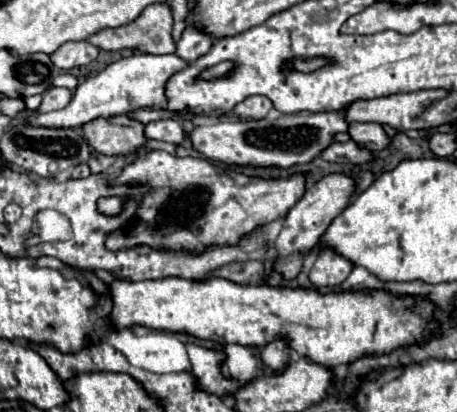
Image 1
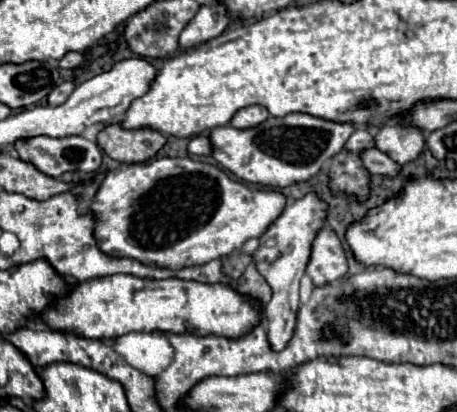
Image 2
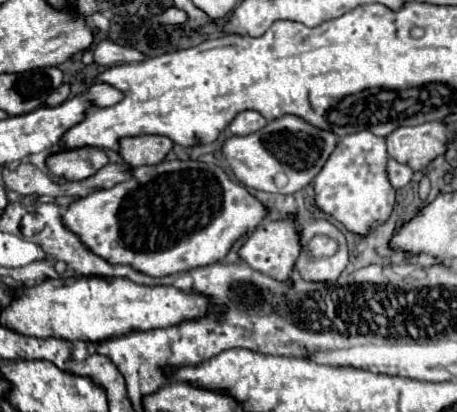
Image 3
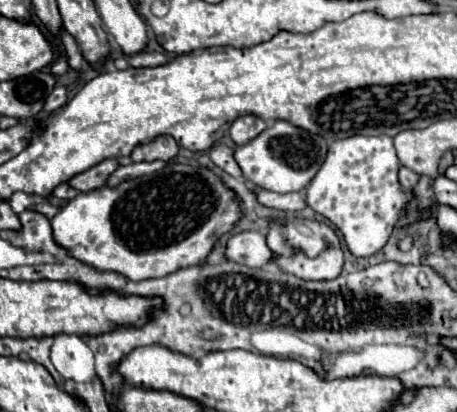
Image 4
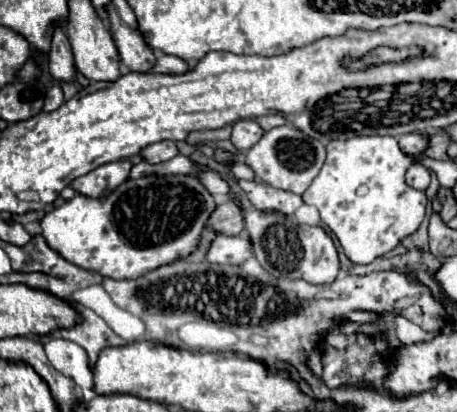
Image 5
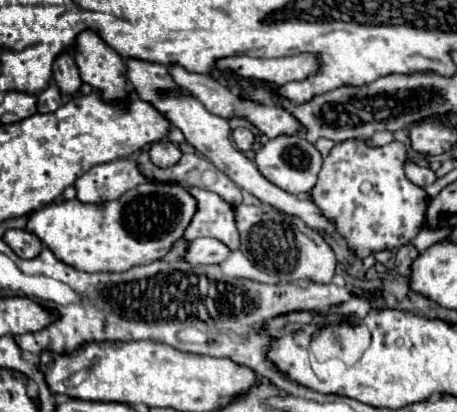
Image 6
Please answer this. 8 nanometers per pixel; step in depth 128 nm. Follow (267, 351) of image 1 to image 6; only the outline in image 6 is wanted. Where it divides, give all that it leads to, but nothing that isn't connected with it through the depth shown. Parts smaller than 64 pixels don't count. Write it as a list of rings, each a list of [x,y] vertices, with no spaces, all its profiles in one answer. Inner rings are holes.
[[[196,238],[188,244],[184,260],[188,264],[220,264],[230,256],[230,250],[216,238]]]

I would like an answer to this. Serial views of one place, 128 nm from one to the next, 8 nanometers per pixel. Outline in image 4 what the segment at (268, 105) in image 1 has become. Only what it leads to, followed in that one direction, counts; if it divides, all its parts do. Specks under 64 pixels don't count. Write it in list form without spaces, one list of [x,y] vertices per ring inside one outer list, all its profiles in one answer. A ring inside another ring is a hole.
[[[240,116],[232,122],[230,126],[230,138],[234,140],[236,146],[248,144],[252,136],[258,136],[266,128],[266,122],[258,116]]]

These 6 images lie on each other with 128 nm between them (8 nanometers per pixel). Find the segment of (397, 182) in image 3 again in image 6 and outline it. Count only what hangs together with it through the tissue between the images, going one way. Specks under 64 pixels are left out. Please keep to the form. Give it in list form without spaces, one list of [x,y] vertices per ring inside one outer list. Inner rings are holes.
[[[406,164],[406,178],[410,182],[414,182],[416,186],[428,186],[434,184],[438,180],[438,176],[434,174],[434,170],[430,170],[428,166],[416,166],[416,164]]]

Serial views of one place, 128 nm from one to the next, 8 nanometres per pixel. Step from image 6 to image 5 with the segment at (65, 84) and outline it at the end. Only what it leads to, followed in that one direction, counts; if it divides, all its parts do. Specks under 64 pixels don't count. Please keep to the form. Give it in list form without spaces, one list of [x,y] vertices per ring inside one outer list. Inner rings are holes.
[[[62,28],[54,30],[52,50],[50,50],[50,74],[58,82],[74,82],[76,80],[76,64],[74,54],[68,42],[68,36]]]

